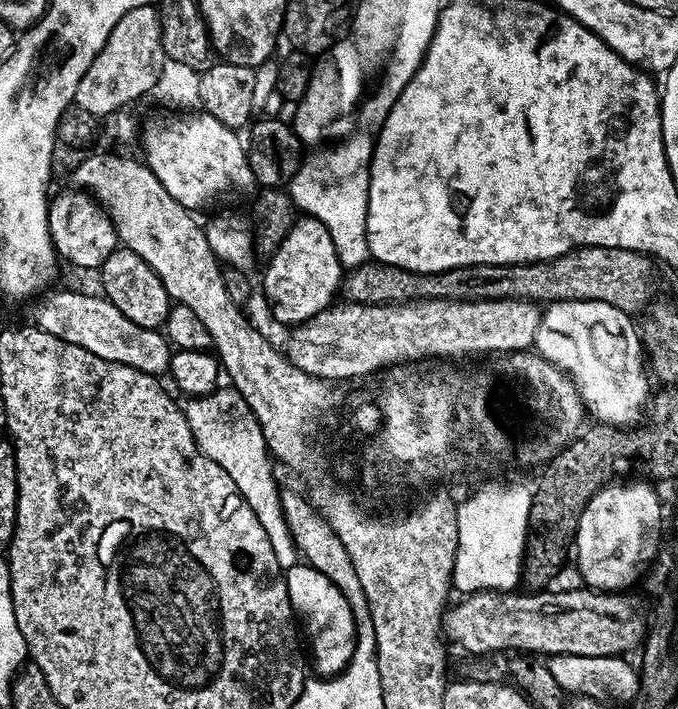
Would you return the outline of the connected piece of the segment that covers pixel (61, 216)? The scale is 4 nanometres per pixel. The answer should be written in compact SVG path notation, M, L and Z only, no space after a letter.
M87 190L60 192L51 197L48 206L48 225L57 257L69 260L76 268L98 270L118 247L116 230L112 220L101 207L93 193Z

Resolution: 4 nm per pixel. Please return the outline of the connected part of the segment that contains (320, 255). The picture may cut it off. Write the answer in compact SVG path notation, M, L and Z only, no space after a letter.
M307 214L301 215L267 260L264 296L278 323L295 326L332 307L340 291L342 265L330 239L330 230L326 230L322 222Z

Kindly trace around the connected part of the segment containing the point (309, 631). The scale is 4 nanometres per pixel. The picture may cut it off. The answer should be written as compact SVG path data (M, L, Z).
M299 563L284 572L284 581L295 619L303 635L308 635L306 648L312 651L312 668L316 671L313 673L320 678L339 676L356 649L356 619L339 586L311 564Z

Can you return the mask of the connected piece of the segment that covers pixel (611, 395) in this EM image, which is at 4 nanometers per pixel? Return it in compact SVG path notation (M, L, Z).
M558 300L543 309L536 334L535 351L554 366L558 366L574 382L584 403L584 411L595 423L613 424L616 428L641 423L650 400L649 373L642 357L642 336L631 315L610 302L593 300Z

